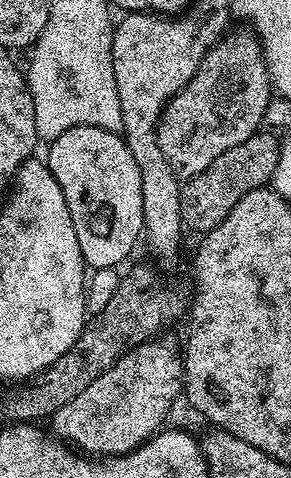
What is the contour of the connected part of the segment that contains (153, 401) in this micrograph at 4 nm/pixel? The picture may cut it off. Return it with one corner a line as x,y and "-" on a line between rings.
150,340
126,350
125,355
118,360
103,376
91,380
75,400
63,404
59,412
55,412
51,419
52,433
60,441
72,444
78,451
89,456
104,456
114,458
116,454
129,454
149,441
166,425
165,417
173,406
173,401
183,394
183,358
173,346
168,346
160,340

